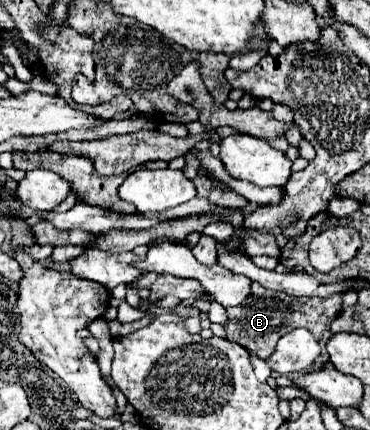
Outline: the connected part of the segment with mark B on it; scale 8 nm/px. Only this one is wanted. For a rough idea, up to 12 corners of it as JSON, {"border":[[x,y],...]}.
{"border":[[342,296],[258,298],[226,308],[226,338],[262,360],[298,326],[324,350]]}

